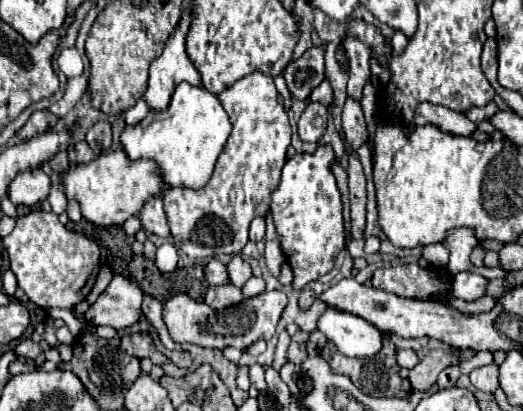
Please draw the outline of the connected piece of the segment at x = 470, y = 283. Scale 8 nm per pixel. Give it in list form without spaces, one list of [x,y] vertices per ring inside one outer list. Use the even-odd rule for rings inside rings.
[[[459,272],[459,274],[453,274],[451,278],[451,294],[467,302],[479,300],[485,294],[485,286],[487,286],[487,280],[473,272]]]

